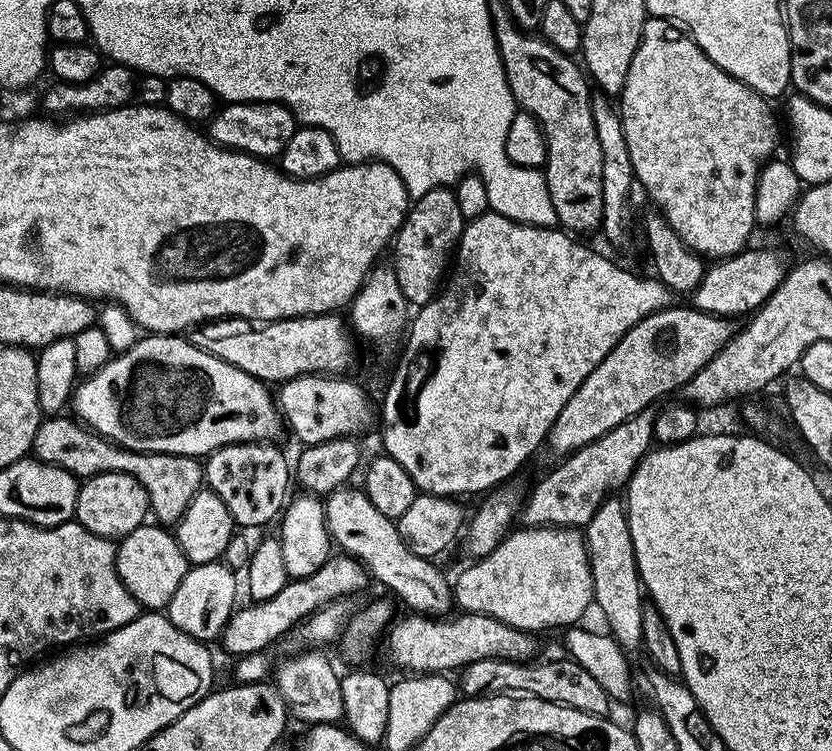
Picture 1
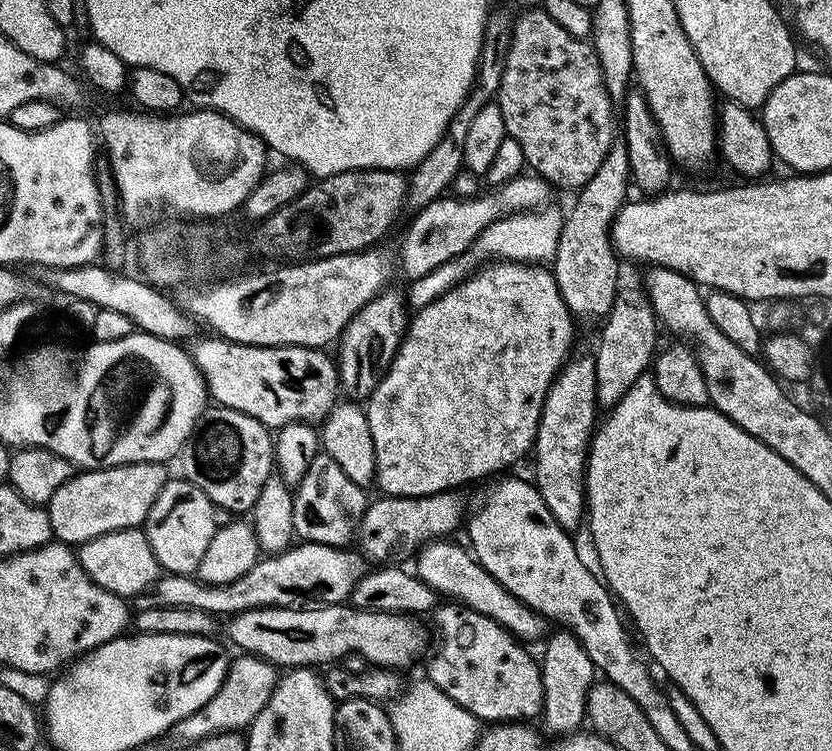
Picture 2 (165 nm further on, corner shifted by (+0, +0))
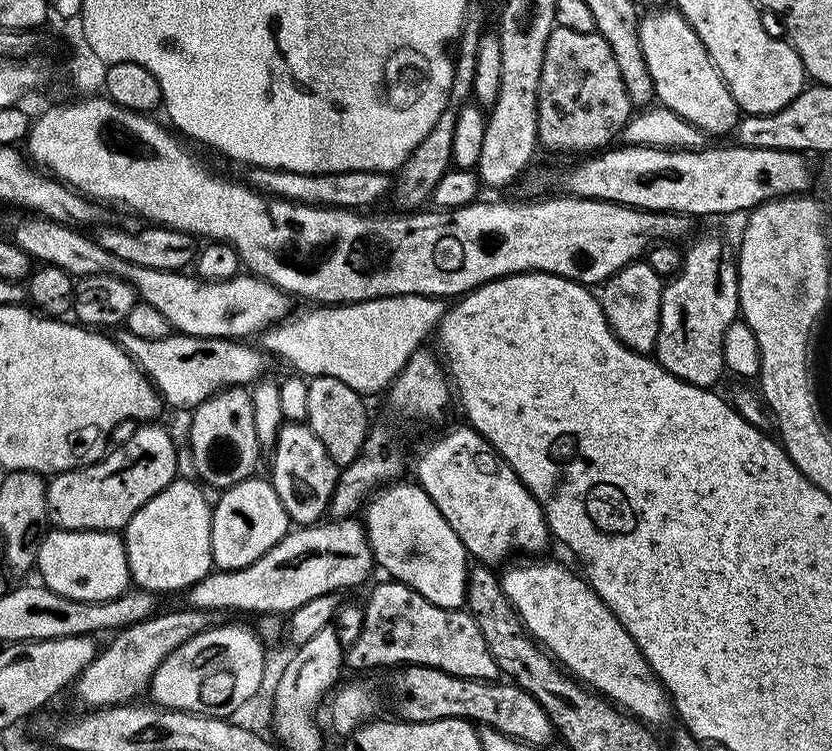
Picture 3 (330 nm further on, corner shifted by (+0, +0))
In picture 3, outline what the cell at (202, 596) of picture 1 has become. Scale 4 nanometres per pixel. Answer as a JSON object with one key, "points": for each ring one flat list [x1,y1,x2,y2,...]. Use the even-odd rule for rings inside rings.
{"points":[[253,474,249,480,225,488,217,496,220,497,212,504,212,563,217,569,233,572,250,566,258,558,262,558,262,554,266,554,266,550,270,550,270,546,277,544,290,530,288,515,271,479,259,480,259,475]]}

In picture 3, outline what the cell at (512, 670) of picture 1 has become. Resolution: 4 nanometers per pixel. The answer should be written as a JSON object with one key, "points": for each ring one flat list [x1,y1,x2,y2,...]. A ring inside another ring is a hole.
{"points":[[387,582,388,584,380,584,368,596,368,601,363,601,362,607,364,612,364,621,362,622,361,634,356,638,352,645,346,648,346,664,352,668,384,668,387,664,400,664,396,666,409,666,420,664,426,667,434,667,446,674,460,676,462,679,474,679,495,681,498,676,498,669,494,658,490,654,490,650,486,646,486,642,482,638,482,630,478,630,478,622,474,622,474,618,466,610,459,608,443,608,442,606,434,606,426,598,422,598,422,594,418,594,410,586,399,582]]}

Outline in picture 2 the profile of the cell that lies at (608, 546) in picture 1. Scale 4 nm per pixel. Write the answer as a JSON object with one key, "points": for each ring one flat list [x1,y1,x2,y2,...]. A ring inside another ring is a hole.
{"points":[[640,286,617,291,603,324,598,350,594,352,596,403,601,409,610,410,647,373,657,351,656,332,660,328,648,293]]}

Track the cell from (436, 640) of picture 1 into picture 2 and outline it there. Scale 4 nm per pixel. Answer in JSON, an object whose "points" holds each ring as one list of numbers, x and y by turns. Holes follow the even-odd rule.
{"points":[[347,603,326,604,322,608,255,608,239,612,227,621,228,636,240,647,241,653,260,656,276,665,280,670,306,668,309,666,335,665,347,656,361,656,377,669,403,670,420,655,429,651,428,632,419,624,417,617,402,612,362,612]]}

